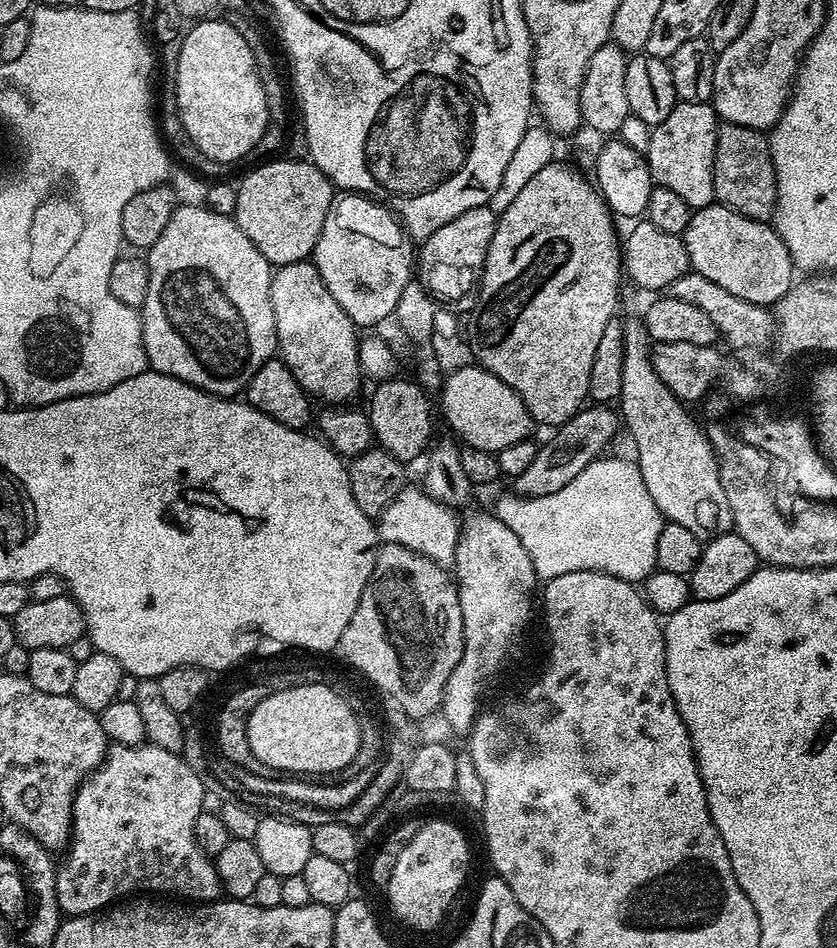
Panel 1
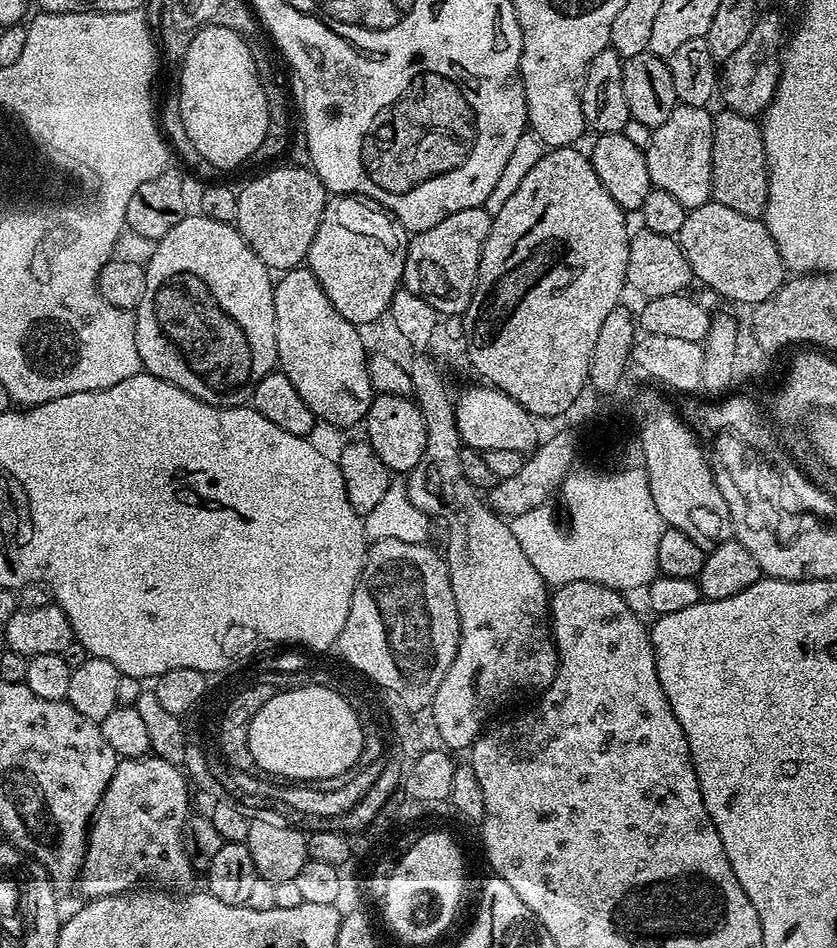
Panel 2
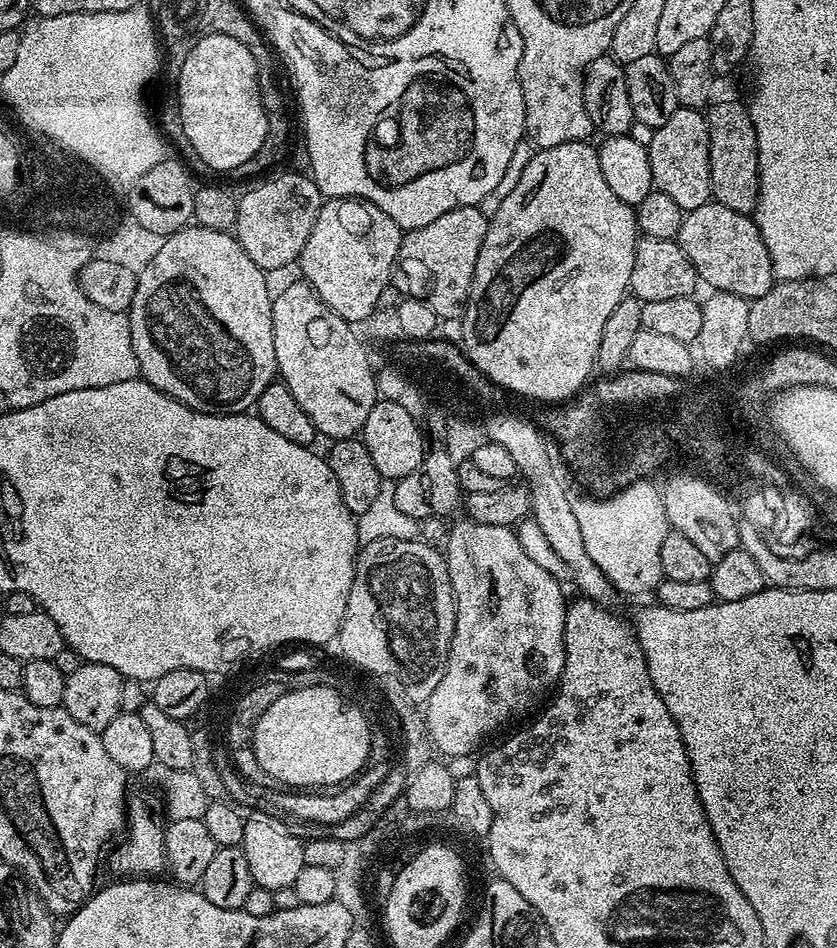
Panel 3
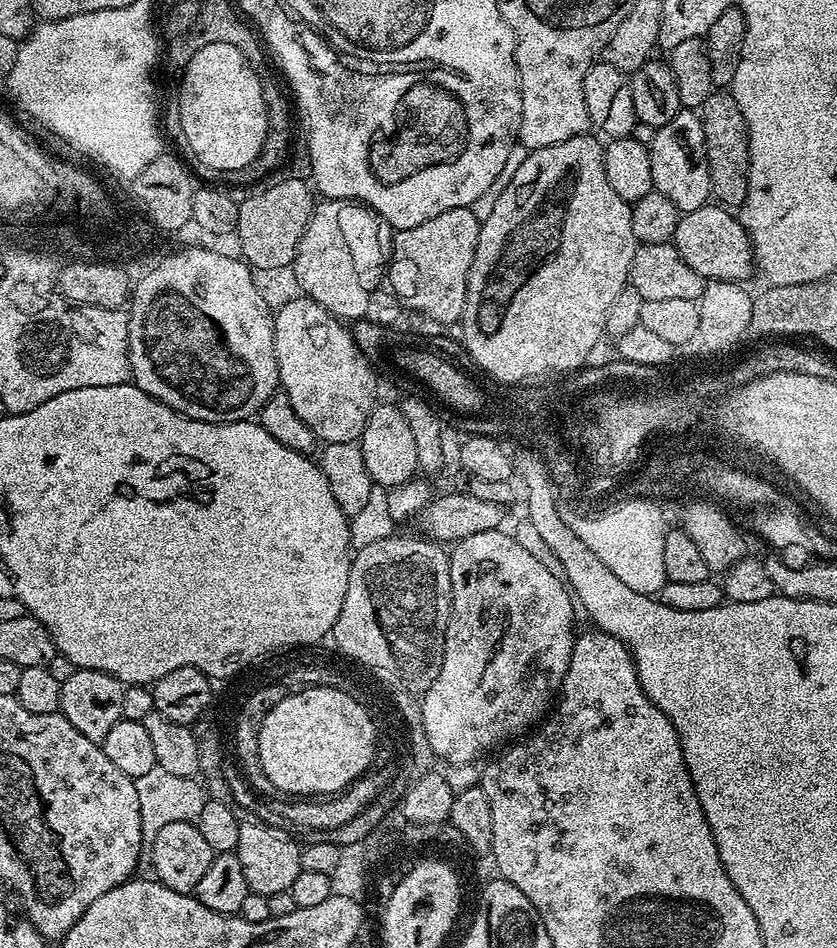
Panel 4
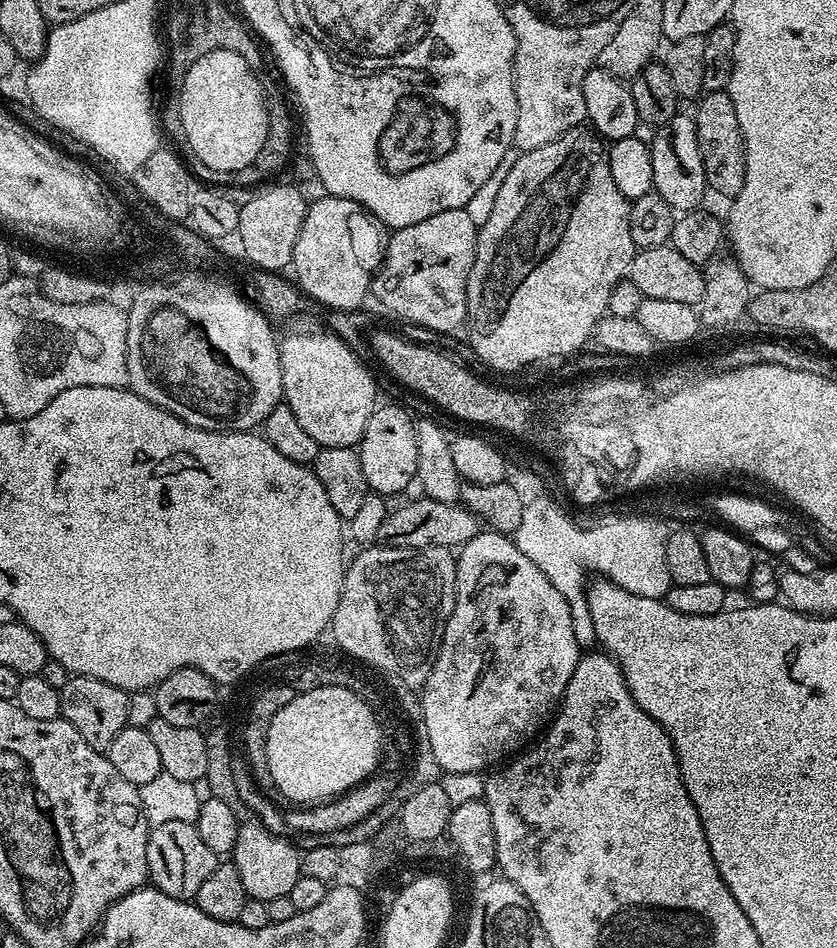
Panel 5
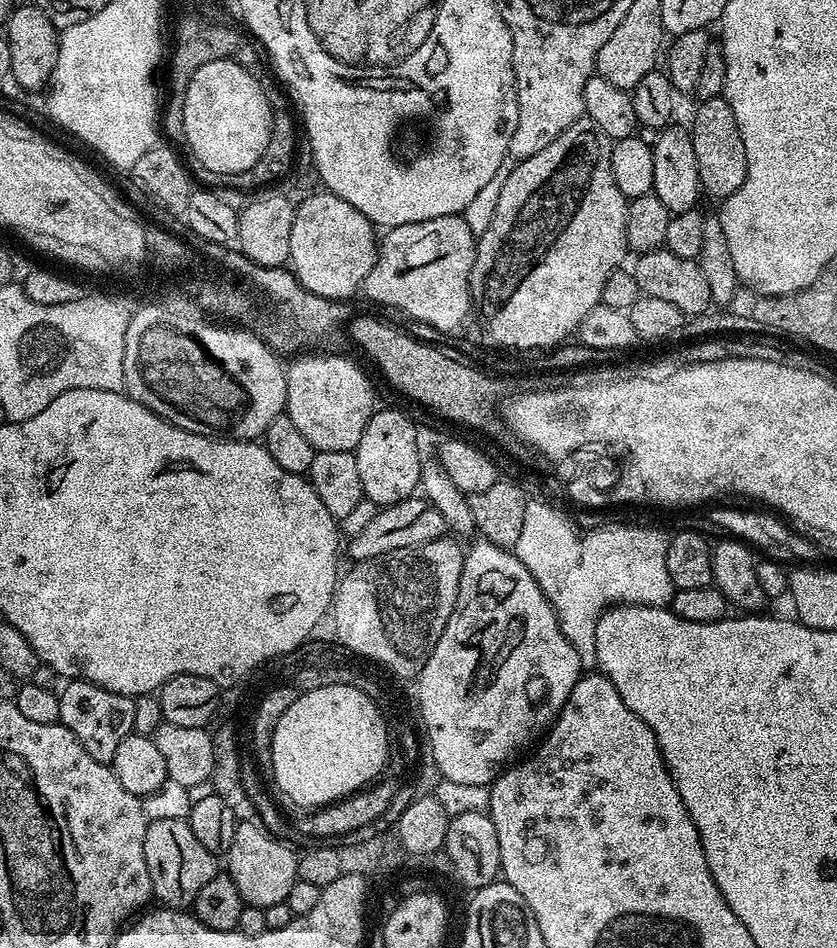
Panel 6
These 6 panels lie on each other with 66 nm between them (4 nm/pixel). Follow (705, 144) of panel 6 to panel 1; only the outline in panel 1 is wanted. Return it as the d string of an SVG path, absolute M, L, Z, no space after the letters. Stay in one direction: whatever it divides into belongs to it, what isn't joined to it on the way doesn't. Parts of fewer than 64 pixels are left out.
M721 123L716 130L716 153L714 154L716 200L746 218L765 222L775 217L778 198L774 162L768 141L769 137L759 128Z

